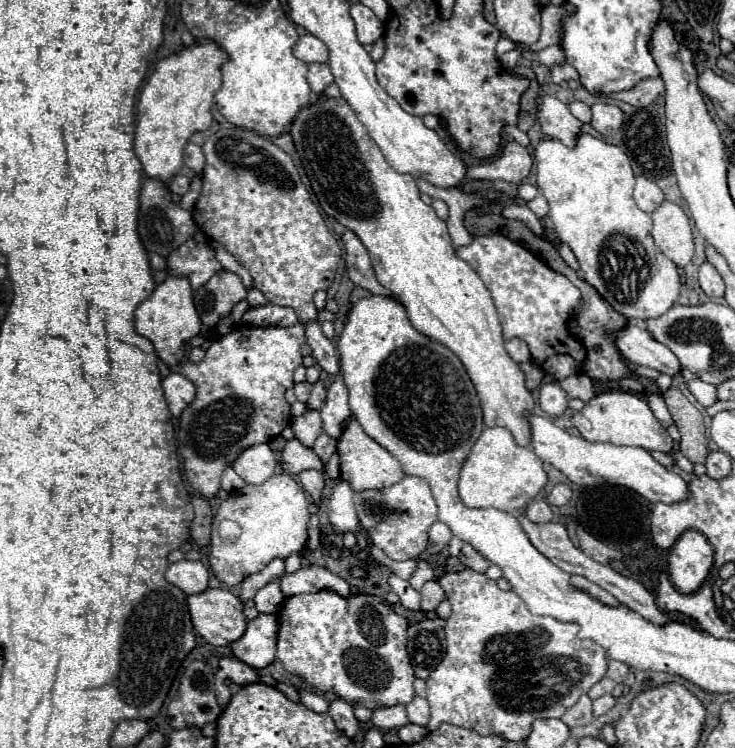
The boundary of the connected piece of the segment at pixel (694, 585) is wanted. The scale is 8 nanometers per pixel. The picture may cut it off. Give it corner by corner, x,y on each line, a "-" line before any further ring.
686,530
668,554
668,574
682,594
696,592
714,564
714,550
698,530

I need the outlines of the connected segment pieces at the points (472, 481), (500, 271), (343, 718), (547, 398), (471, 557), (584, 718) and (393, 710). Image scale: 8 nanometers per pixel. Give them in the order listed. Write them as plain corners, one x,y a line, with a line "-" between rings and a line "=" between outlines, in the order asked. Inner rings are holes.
484,428
468,458
464,460
458,492
468,508
496,508
502,512
522,510
546,484
540,458
532,448
522,448
514,442
506,428
=
498,234
476,236
470,246
458,248
456,254
474,268
490,290
504,338
522,338
532,352
532,360
540,368
552,372
558,380
574,374
576,364
582,362
586,352
584,346
568,334
566,320
574,314
574,308
580,306
580,290
566,276
550,270
520,244
=
336,698
334,702
330,702
328,712
330,712
330,714
332,714
332,718
338,722
338,726
340,726
340,728
348,728
348,724
352,726
352,722
354,722
352,704
350,704
350,702
346,702
346,700
342,700
342,698
-
342,722
346,722
346,724
342,724
=
548,382
540,386
540,408
548,416
560,416
568,406
568,396
558,382
=
468,542
462,546
462,552
460,552
458,558
462,560
464,566
468,566
468,568
472,568
476,572
486,572
486,568
490,566
490,562
480,552
476,552
=
582,694
580,696
580,700
572,706
572,708
568,708
566,710
566,714
560,718
566,726
584,726
584,724
590,724
592,720
594,720
594,716
592,716
592,700
586,696
586,694
=
402,704
374,708
370,722
372,722
378,730
382,730
382,732
396,732
396,730
400,730
404,724
408,724
406,708
404,708

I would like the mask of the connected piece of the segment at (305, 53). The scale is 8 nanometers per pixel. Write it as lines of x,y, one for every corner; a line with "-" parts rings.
304,34
298,38
298,42
294,46
294,54
296,54
296,58
304,60
306,64
328,62
328,48
324,46
322,40
318,40
312,34

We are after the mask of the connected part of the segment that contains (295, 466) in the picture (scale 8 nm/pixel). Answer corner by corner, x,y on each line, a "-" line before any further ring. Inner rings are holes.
296,438
286,442
284,450
280,452
280,466
284,472
288,472
292,476
296,476
308,468
324,470
324,462
320,462
320,458
314,454
314,450
302,446

